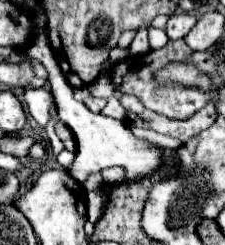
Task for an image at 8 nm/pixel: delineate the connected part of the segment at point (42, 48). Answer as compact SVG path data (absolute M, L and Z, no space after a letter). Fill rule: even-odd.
M49 38L33 40L29 44L27 56L39 60L45 66L45 70L49 74L51 92L53 92L53 98L55 98L55 104L57 104L59 120L67 128L71 128L71 132L75 136L75 160L69 166L67 172L79 184L83 184L89 174L97 174L97 172L101 172L105 168L111 168L111 166L123 166L127 170L127 176L125 176L123 182L135 182L135 180L139 180L143 176L151 176L151 172L155 172L161 166L161 150L157 146L151 146L147 140L141 140L141 138L133 136L131 130L125 126L125 122L115 120L115 118L107 118L103 114L93 114L83 102L77 102L71 96L73 88L69 86L67 78L63 76L63 72L59 68L55 52L51 50Z

